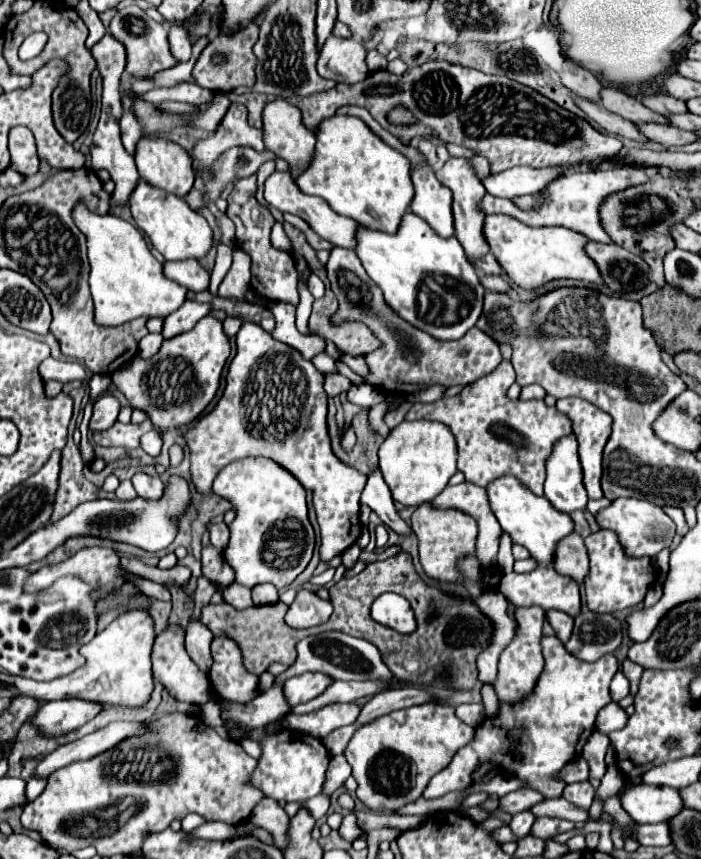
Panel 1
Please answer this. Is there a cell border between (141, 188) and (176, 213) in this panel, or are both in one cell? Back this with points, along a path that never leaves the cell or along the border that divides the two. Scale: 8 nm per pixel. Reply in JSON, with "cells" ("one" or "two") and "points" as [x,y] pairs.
{"cells":"one","points":[[141,203]]}

